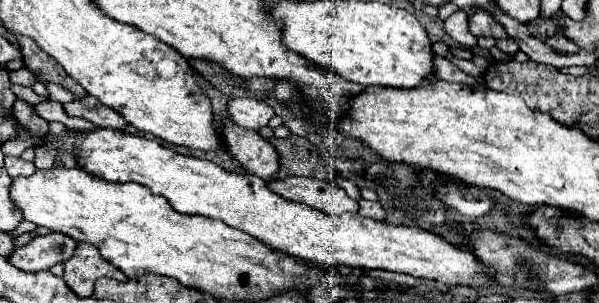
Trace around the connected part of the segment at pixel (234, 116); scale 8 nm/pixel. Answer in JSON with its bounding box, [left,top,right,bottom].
[227,98,275,130]

